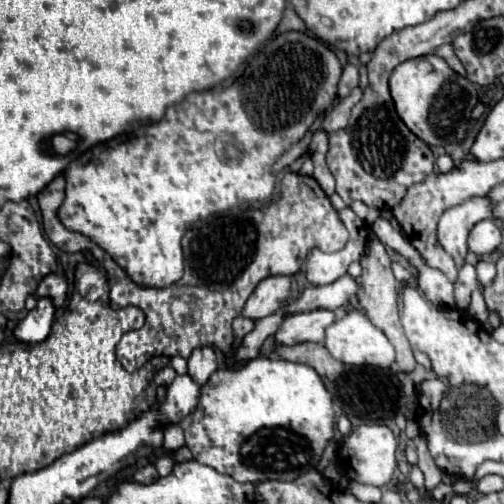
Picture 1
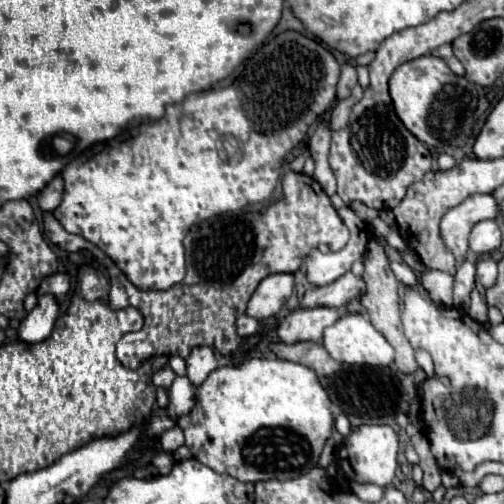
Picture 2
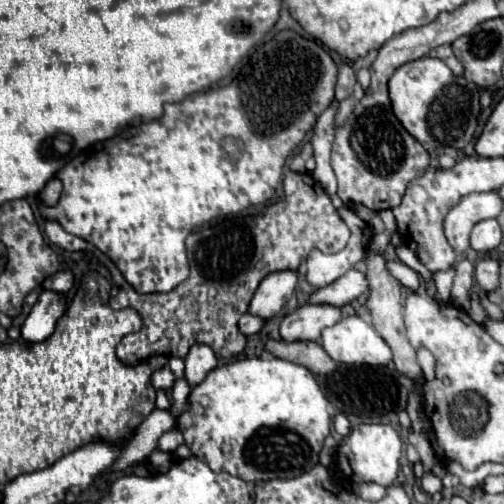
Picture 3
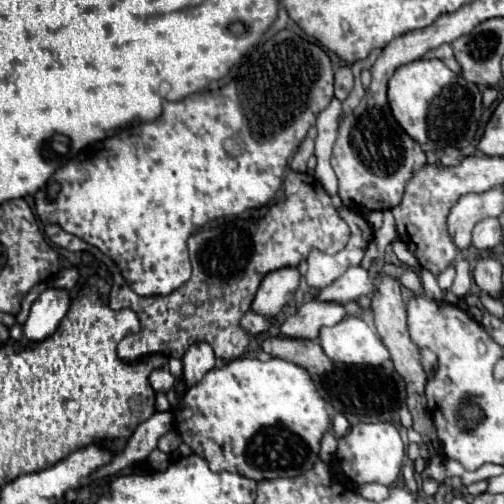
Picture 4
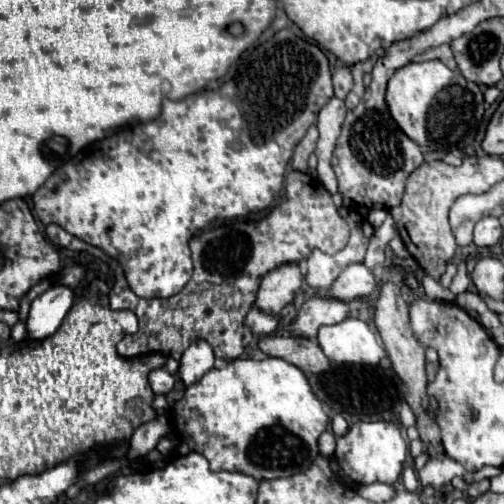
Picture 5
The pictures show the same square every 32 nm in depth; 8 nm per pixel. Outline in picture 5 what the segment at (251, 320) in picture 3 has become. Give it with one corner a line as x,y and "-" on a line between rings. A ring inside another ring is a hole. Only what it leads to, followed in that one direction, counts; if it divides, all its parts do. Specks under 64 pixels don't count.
252,308
252,310
246,314
244,324
246,324
256,336
260,336
260,334
272,334
272,332
276,330
276,326
278,326
278,316
264,314
264,312

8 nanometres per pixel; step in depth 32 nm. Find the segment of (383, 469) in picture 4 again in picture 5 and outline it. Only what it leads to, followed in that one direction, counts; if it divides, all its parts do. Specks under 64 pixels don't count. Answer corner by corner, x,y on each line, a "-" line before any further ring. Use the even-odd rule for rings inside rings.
358,422
350,426
348,434
336,438
336,462
344,470
348,478
352,478
356,484
396,484
400,478
400,472
404,468
404,460
408,456
408,444
400,434
400,428
394,422

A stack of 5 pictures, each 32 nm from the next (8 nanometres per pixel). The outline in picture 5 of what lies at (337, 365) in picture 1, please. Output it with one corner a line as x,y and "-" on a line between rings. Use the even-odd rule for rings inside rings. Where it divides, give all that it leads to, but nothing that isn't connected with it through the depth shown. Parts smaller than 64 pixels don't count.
266,336
258,346
264,354
288,360
306,374
322,374
322,370
330,370
330,360
324,356
316,340
302,336

